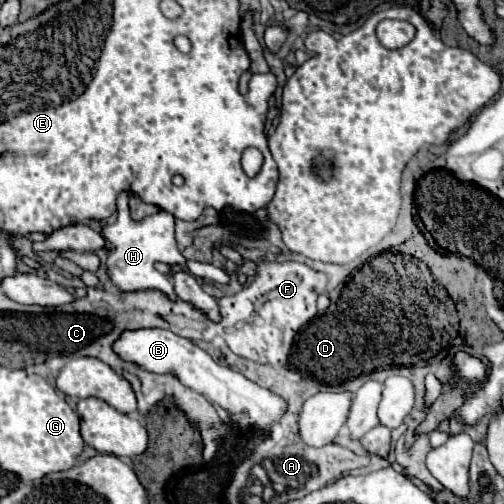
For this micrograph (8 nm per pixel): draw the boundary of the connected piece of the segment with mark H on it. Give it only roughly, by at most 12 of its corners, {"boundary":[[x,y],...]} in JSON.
{"boundary":[[130,194],[104,226],[112,246],[108,276],[124,292],[173,288],[156,270],[178,264],[174,216],[158,210],[140,222]]}

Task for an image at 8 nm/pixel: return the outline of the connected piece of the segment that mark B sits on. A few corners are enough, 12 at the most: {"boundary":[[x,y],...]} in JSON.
{"boundary":[[162,328],[124,330],[118,358],[176,376],[241,433],[270,430],[280,396]]}

